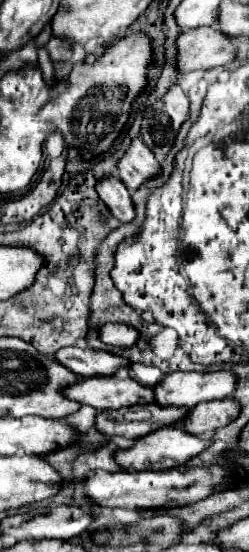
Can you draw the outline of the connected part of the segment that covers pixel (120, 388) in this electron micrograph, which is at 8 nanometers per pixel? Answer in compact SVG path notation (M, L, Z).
M116 375L110 377L86 377L62 389L64 397L78 401L80 405L90 405L98 411L102 409L122 409L128 405L138 403L152 403L154 391L138 383L136 379L118 379Z

